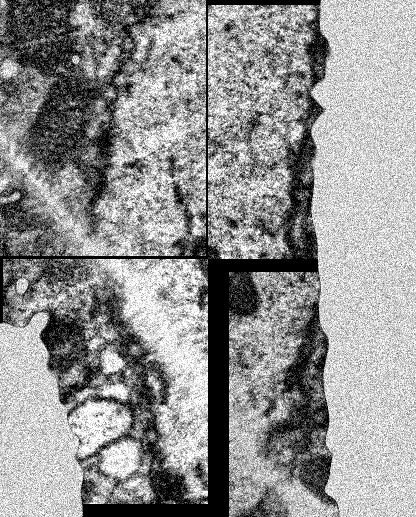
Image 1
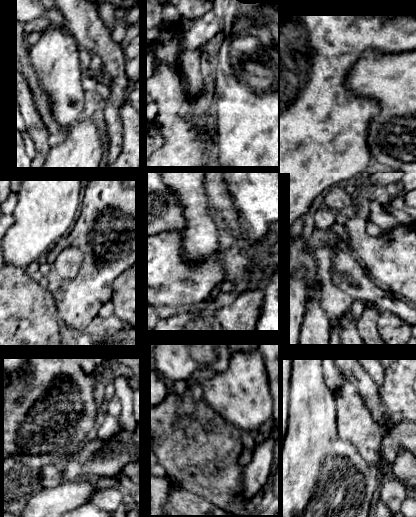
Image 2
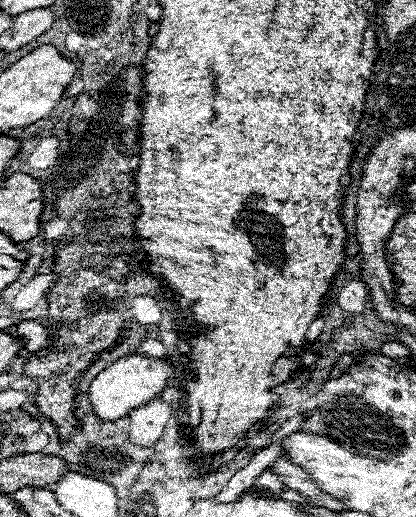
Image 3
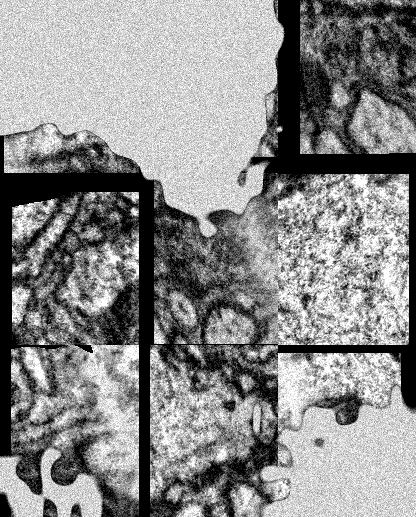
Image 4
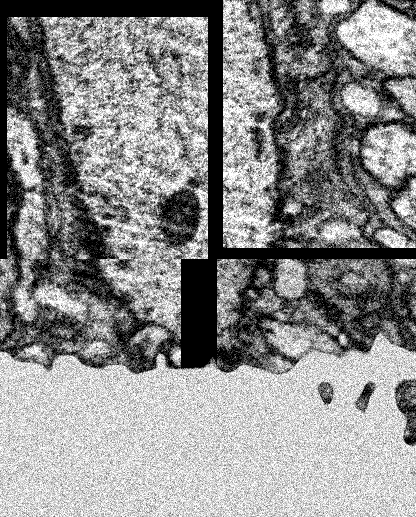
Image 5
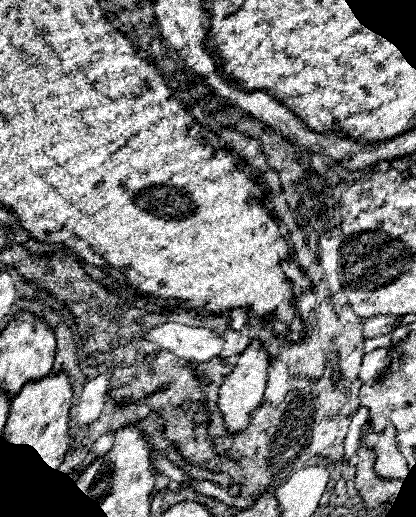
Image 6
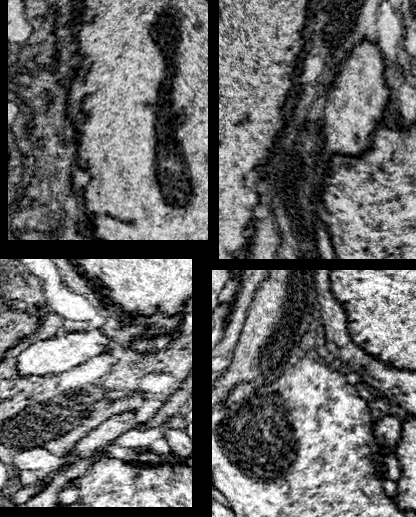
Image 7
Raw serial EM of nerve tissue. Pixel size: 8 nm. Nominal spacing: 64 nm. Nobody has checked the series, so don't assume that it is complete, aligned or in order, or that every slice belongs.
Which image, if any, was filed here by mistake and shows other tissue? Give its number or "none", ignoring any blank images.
2

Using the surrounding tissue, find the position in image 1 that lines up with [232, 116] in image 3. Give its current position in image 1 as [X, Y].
[185, 145]

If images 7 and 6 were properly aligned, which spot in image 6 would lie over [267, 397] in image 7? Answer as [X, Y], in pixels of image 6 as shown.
[346, 241]

